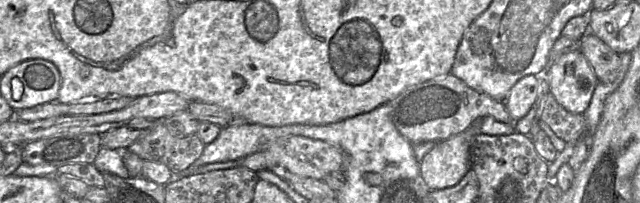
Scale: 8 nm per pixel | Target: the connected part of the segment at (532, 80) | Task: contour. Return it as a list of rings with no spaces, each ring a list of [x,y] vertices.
[[[533,74],[521,78],[512,87],[504,103],[514,122],[529,112],[537,99],[538,91],[539,77]]]

